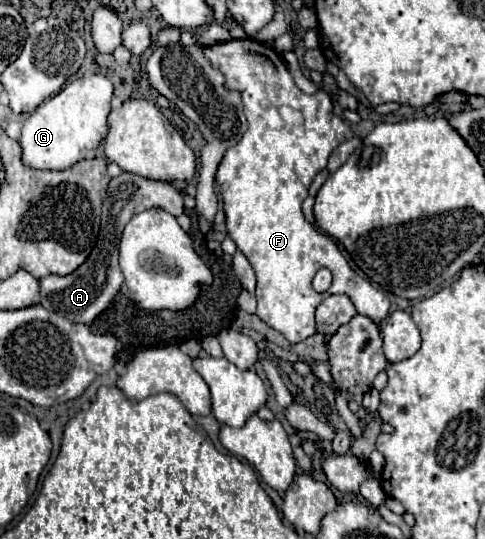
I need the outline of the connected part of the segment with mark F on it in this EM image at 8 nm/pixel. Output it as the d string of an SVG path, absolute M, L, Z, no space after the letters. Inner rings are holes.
M243 38L211 46L195 42L195 46L199 46L211 66L225 76L225 88L237 90L241 94L245 116L249 122L249 128L241 140L223 154L223 160L217 168L215 184L227 216L227 232L257 274L257 316L271 328L279 330L289 342L301 342L315 334L313 312L317 304L331 294L345 294L359 314L365 314L375 324L379 324L389 313L389 299L384 290L376 287L367 278L359 276L349 266L335 240L327 234L321 234L313 224L305 220L301 212L301 204L307 198L309 184L315 174L327 166L331 150L337 148L341 142L353 138L353 130L339 116L335 116L331 96L325 90L317 90L315 94L303 94L295 86L293 76L281 54L265 42ZM319 268L329 268L333 274L333 286L323 294L315 292L311 286L311 280Z

